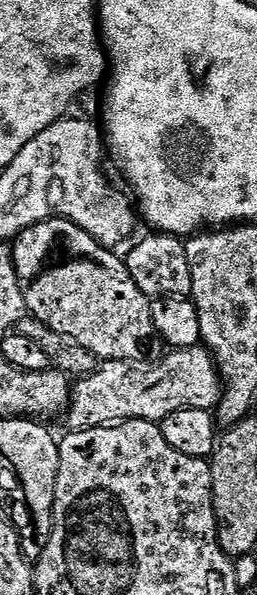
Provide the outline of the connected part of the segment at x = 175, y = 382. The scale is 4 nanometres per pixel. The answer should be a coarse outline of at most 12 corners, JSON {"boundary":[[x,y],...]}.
{"boundary":[[201,344],[151,370],[103,361],[73,383],[69,429],[213,411],[224,393]]}

